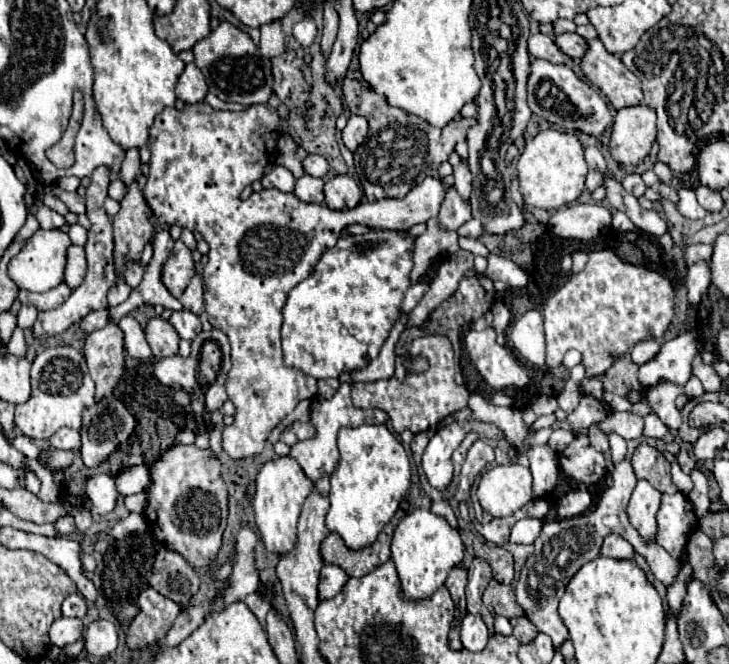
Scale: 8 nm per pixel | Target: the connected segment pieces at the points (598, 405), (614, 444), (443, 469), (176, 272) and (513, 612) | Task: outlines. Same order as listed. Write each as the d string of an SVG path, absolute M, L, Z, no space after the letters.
M585 395L585 397L581 399L579 407L577 407L567 419L569 419L569 423L575 425L577 429L587 429L593 425L595 421L601 421L601 419L605 419L605 417L607 417L605 405L603 405L599 399L591 397L591 395Z
M607 435L609 443L611 443L611 463L617 465L619 461L623 461L623 457L627 457L627 441L619 435Z
M451 423L447 427L439 429L431 437L431 441L423 453L421 465L433 487L443 489L451 483L451 477L453 477L451 453L459 447L463 437L465 437L465 431L457 423Z
M177 239L171 257L163 263L161 281L169 289L169 293L179 299L193 275L195 275L195 263L191 259L191 251L183 245L181 239Z
M491 581L485 589L485 607L493 615L505 615L505 617L523 617L523 609L515 599L515 585L501 585L497 581Z

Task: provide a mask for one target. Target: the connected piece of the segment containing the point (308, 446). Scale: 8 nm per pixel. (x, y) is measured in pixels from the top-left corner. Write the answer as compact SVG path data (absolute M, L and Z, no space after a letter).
M341 383L341 387L337 389L337 393L331 399L325 399L325 397L317 395L311 401L311 423L317 429L315 437L295 443L291 447L289 457L293 457L301 465L305 475L315 483L323 473L331 473L335 469L335 465L337 465L337 459L339 459L337 433L339 433L339 429L341 427L355 427L355 425L373 423L373 411L365 411L365 409L353 407L353 403L351 403L351 385L349 383Z

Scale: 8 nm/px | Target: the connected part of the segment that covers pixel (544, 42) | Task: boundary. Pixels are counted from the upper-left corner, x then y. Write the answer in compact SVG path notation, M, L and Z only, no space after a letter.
M537 33L537 35L531 35L529 37L529 55L535 59L535 57L543 57L545 61L555 61L555 63L573 63L567 55L563 55L559 51L559 47L551 41L551 37L543 35L543 33Z

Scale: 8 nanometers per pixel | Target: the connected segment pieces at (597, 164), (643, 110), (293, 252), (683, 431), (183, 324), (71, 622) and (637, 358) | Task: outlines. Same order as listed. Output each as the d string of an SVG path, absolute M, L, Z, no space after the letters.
M585 147L585 161L589 165L589 169L601 169L607 173L607 167L605 167L605 159L601 155L601 151L597 147Z
M647 105L623 107L615 115L611 131L611 155L623 165L641 163L655 143L655 111Z
M197 103L197 105L185 105L183 111L177 111L177 109L165 109L161 115L155 117L155 123L149 131L149 141L151 141L151 163L149 163L149 173L147 175L147 182L145 189L143 189L143 195L147 199L147 203L151 205L155 217L160 224L167 225L181 225L183 229L189 229L189 231L199 231L203 233L205 241L209 243L209 261L205 265L205 271L203 271L203 285L205 285L205 311L209 315L209 323L215 327L215 329L221 329L229 341L231 341L231 361L233 361L233 367L227 375L227 381L225 381L225 387L227 387L227 395L229 399L233 401L235 405L235 423L230 426L223 426L223 451L231 457L231 459L247 459L247 457L255 457L261 453L265 441L267 441L267 435L277 427L277 423L281 419L285 419L289 413L293 413L293 409L297 407L299 401L303 399L311 399L317 395L317 379L315 377L307 377L307 373L299 373L299 369L291 369L287 365L283 365L283 349L281 349L281 341L279 341L279 329L283 325L283 305L287 301L287 293L303 279L307 279L311 275L311 269L315 269L315 261L319 261L319 257L335 247L341 231L353 223L361 223L361 225L367 225L367 227L373 227L373 229L389 229L389 231L407 231L411 229L413 225L417 223L427 223L431 217L437 217L439 213L439 205L443 201L443 195L445 195L445 187L441 183L441 179L433 179L433 177L425 177L419 185L415 185L403 199L381 199L381 201L375 201L375 203L359 203L357 207L353 209L343 209L343 211L337 211L337 209L329 209L327 205L317 205L317 203L305 203L301 199L297 199L293 193L283 193L279 189L269 189L269 191L261 191L261 193L253 193L249 199L241 201L239 199L239 193L251 185L255 179L261 179L261 161L269 161L269 153L271 149L277 145L277 139L279 139L279 131L283 129L283 123L281 119L277 117L273 105L251 105L247 107L245 111L241 113L235 113L235 111L215 111L213 107L209 107L207 103Z
M693 399L685 405L685 409L681 411L683 413L683 425L679 427L679 439L681 441L685 441L685 443L695 443L703 433L705 433L705 429L691 429L689 425L687 425L687 415L689 415L689 409L693 407Z
M183 309L183 311L175 311L169 319L169 323L175 327L175 331L179 333L181 339L185 341L193 341L199 333L201 333L201 321L195 313Z
M59 617L53 621L49 629L51 643L57 647L65 647L75 643L83 635L83 623L81 619L69 619L69 617Z
M649 339L649 341L639 341L633 351L631 351L631 359L637 365L643 365L643 361L651 361L651 357L655 357L655 353L659 353L659 345L663 345L661 339Z

